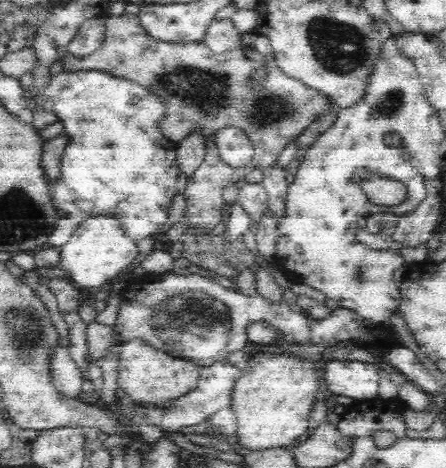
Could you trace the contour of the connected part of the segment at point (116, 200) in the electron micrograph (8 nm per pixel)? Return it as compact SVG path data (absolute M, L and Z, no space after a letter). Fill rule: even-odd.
M62 70L57 75L50 76L47 85L34 95L34 104L35 110L51 110L55 113L57 119L59 119L58 121L64 125L64 135L68 139L68 144L64 147L65 151L59 161L57 181L51 183L51 189L49 189L51 201L58 213L58 220L55 222L54 230L48 237L48 246L60 248L65 245L83 221L88 217L97 217L101 214L113 214L115 218L119 218L119 220L121 220L121 228L125 230L125 233L131 240L136 242L140 239L145 239L145 237L156 235L158 232L169 226L169 206L171 205L171 201L173 201L175 194L178 193L177 181L179 181L180 171L176 162L177 142L163 136L163 132L159 130L161 127L157 126L157 123L163 119L165 111L165 102L161 100L161 97L157 96L155 93L149 92L145 86L133 83L127 80L127 78L119 78L113 76L113 74L101 72L101 70L81 70L69 73Z

